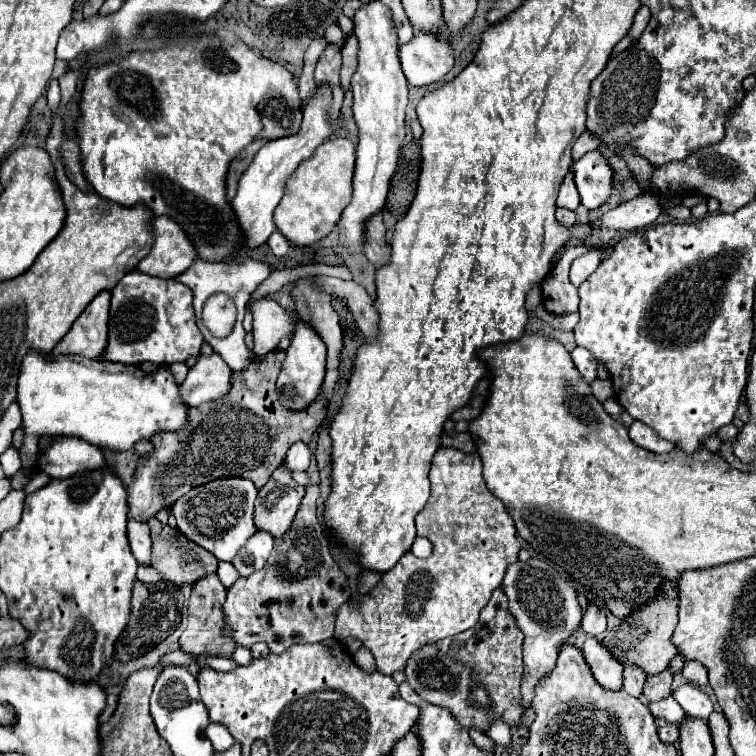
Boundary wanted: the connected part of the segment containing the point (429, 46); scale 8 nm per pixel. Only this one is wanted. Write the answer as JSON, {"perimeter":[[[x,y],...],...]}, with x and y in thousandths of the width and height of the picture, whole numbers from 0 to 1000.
{"perimeter":[[[562,42],[528,61],[528,77],[541,114],[557,116],[581,108],[599,90],[599,66],[586,50]]]}

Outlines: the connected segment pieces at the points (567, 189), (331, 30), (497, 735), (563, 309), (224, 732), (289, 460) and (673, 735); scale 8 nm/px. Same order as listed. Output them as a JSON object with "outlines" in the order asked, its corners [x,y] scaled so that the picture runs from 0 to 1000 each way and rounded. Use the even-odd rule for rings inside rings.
{"outlines":[[[[753,225],[750,233],[745,235],[745,243],[739,249],[739,259],[737,259],[737,272],[761,278],[766,272],[766,254],[761,249],[761,238],[758,238],[758,228]]],[[[438,32],[433,40],[430,40],[430,48],[438,58],[446,58],[446,61],[454,61],[456,58],[456,45],[451,42],[451,37],[446,32]]],[[[655,955],[647,966],[644,966],[644,974],[652,976],[657,981],[657,987],[665,987],[665,989],[673,989],[676,987],[676,966],[671,966],[671,958],[668,955]]],[[[750,325],[745,339],[737,344],[734,354],[726,360],[726,365],[718,368],[716,373],[716,386],[718,386],[718,405],[729,415],[750,415],[750,413],[763,413],[766,407],[766,389],[763,381],[753,373],[753,352],[755,347],[774,336],[776,325]]],[[[284,955],[284,960],[279,958],[274,963],[274,974],[276,974],[284,995],[298,995],[298,992],[303,992],[311,984],[311,976],[303,968],[303,963],[295,960],[295,958],[287,958],[287,955]]],[[[394,583],[388,587],[377,603],[377,615],[388,623],[405,623],[409,618],[413,599],[406,587]]],[[[888,958],[888,964],[885,959],[878,959],[870,963],[872,976],[878,983],[892,984],[898,978],[897,962]]]]}

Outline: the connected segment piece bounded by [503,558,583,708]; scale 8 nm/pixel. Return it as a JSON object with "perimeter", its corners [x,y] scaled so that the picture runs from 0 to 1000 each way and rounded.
{"perimeter":[[[713,738],[676,746],[665,767],[665,783],[673,791],[673,804],[676,804],[679,817],[684,820],[687,831],[694,839],[694,849],[692,849],[694,894],[692,894],[692,926],[689,929],[694,937],[700,937],[708,905],[729,889],[729,884],[734,881],[737,865],[739,865],[739,854],[745,852],[745,847],[750,849],[758,841],[758,836],[769,825],[771,812],[763,796],[763,786],[753,775],[753,770],[742,767],[737,754]]]}

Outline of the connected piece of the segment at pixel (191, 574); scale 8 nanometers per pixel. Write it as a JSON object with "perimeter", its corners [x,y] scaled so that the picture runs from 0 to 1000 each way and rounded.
{"perimeter":[[[208,685],[194,688],[194,693],[200,698],[200,712],[202,712],[200,749],[213,759],[216,767],[242,775],[242,772],[258,772],[269,762],[287,757],[287,738],[271,725],[255,720],[255,714],[247,714],[237,701],[229,701],[224,693],[213,693]]]}

